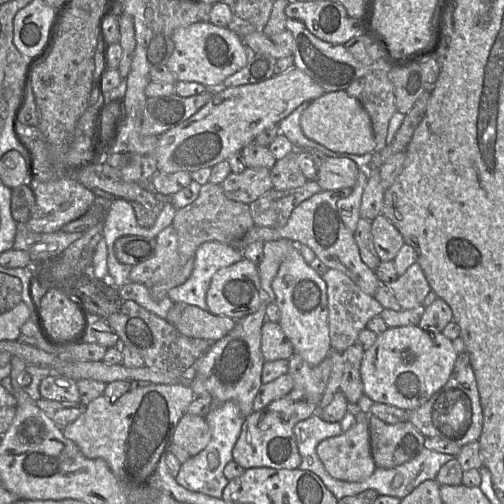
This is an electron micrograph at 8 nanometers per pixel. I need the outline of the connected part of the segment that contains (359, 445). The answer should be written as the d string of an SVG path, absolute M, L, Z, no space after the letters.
M356 421L347 431L322 440L316 453L329 475L337 480L361 482L376 470L367 421Z

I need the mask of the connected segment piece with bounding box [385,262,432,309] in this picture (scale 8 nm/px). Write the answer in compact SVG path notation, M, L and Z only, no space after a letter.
M413 263L404 274L388 285L403 309L411 309L422 305L428 293L432 290L422 267Z

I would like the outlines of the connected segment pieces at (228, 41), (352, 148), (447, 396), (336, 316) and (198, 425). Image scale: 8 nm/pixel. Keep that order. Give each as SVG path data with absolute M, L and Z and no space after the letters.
M210 22L194 23L173 32L174 50L166 67L183 82L197 82L204 86L222 84L248 62L248 48L241 37L228 28Z
M345 90L325 92L309 102L300 118L304 135L334 152L363 155L375 151L375 139L369 114L362 104Z
M466 353L457 356L453 371L447 383L427 402L409 412L411 422L424 437L441 439L463 447L478 441L483 426L483 413L480 404L475 374Z
M329 268L321 277L327 285L331 349L342 353L356 343L359 333L366 328L371 318L381 316L384 307L374 296L370 296L361 290L349 276L340 270Z
M184 413L173 435L172 443L183 448L190 456L201 452L211 439L211 431L204 417Z

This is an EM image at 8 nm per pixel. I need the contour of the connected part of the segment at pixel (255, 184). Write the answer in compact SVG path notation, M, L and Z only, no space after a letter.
M246 168L240 173L231 172L221 187L228 199L249 205L273 189L270 169Z

